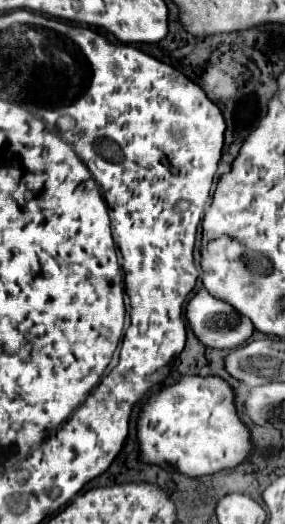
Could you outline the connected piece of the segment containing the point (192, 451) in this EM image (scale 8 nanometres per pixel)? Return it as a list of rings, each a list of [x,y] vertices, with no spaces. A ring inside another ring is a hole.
[[[187,374],[173,386],[155,392],[141,408],[137,418],[137,440],[139,440],[139,460],[145,464],[155,464],[163,470],[177,470],[189,478],[217,474],[227,468],[235,468],[253,454],[253,442],[249,428],[241,422],[235,408],[235,390],[221,376],[195,376]]]

